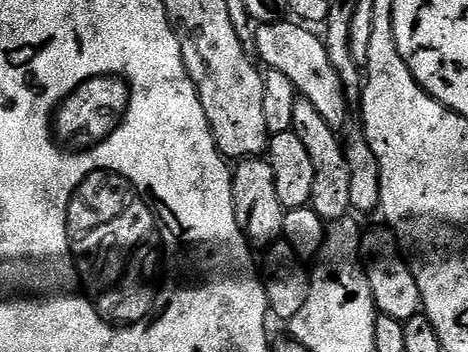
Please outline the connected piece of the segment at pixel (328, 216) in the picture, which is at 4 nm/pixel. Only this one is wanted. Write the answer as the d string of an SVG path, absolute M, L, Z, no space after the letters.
M302 96L297 98L291 123L291 132L299 135L303 147L307 147L307 155L311 155L311 167L315 167L315 184L311 186L309 205L326 223L332 223L338 217L346 216L351 209L351 169L347 167L342 138L338 130L332 129L327 119L315 111L315 103Z

